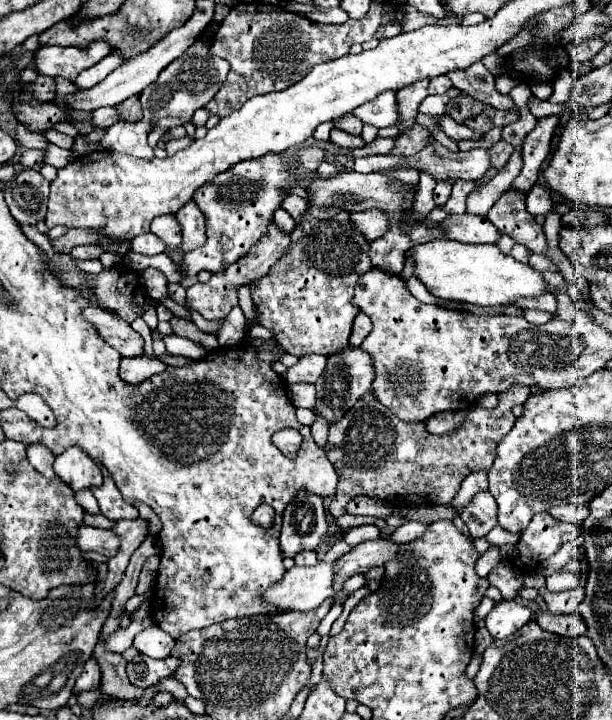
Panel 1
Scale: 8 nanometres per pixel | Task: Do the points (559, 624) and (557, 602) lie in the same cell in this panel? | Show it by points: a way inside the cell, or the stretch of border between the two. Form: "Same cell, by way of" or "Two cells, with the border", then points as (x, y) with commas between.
Two cells, with the border (544, 606), (548, 608), (549, 611), (552, 611), (555, 615), (570, 615), (578, 612)

